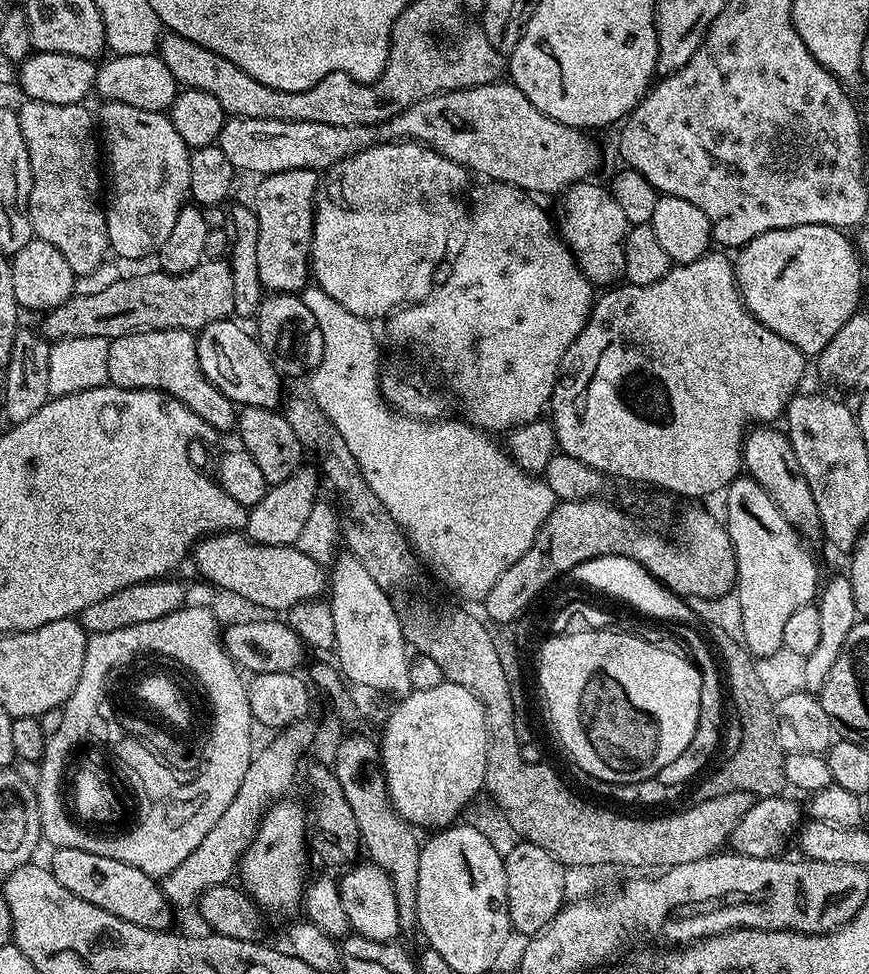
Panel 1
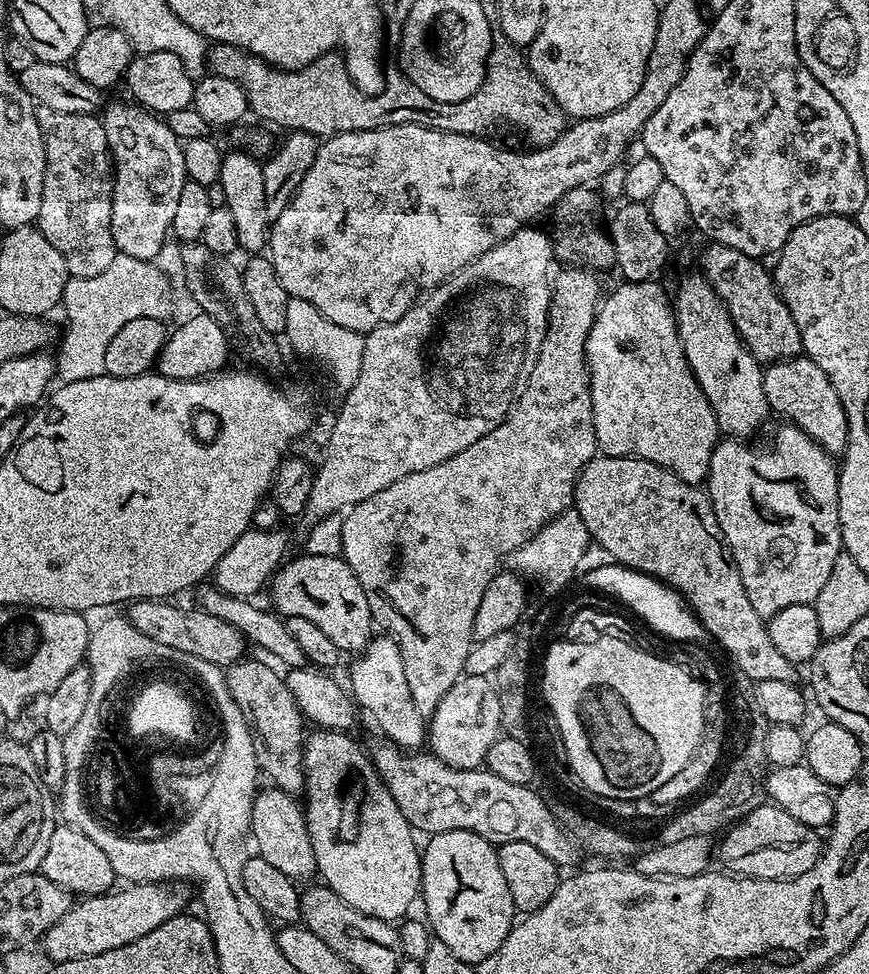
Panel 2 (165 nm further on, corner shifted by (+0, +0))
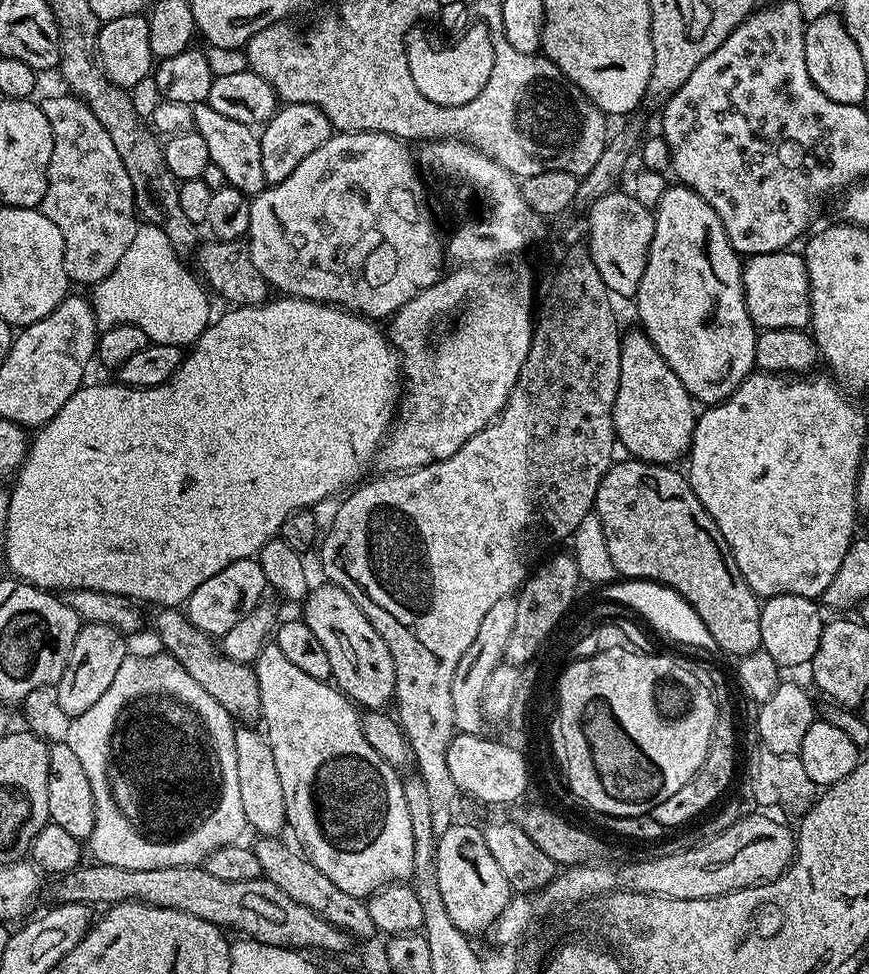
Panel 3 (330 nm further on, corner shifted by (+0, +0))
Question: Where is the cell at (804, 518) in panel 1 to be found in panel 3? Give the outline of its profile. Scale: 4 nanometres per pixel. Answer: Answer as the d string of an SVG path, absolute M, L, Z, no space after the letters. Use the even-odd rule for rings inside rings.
M679 182L673 183L662 194L662 198L656 204L654 209L654 238L650 244L646 270L642 274L642 282L636 291L634 303L636 303L636 312L640 315L641 325L639 324L639 327L642 329L644 335L650 338L650 342L654 342L658 354L662 354L662 358L666 358L670 370L674 370L674 374L678 374L682 386L686 386L686 390L692 395L693 401L700 403L701 400L701 405L704 406L721 404L730 394L734 394L734 390L738 390L740 383L746 377L752 375L756 368L755 342L758 329L753 324L750 314L746 310L744 270L742 267L741 253L734 250L734 246L730 242L730 238L726 234L726 230L722 226L718 214L714 214L714 206L710 206L710 202L706 202L706 198L702 198L702 194L690 190L685 184Z

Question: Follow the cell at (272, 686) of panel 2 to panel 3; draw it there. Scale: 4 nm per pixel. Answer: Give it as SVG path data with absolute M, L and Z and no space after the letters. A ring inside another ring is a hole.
M160 608L157 613L152 624L156 627L157 638L160 639L159 647L182 666L186 666L186 674L190 674L190 678L194 678L194 682L198 682L198 686L202 686L202 690L206 690L206 694L214 698L214 702L222 702L229 715L237 721L259 721L261 719L260 695L255 667L231 660L221 654L213 637L191 624L180 608Z

